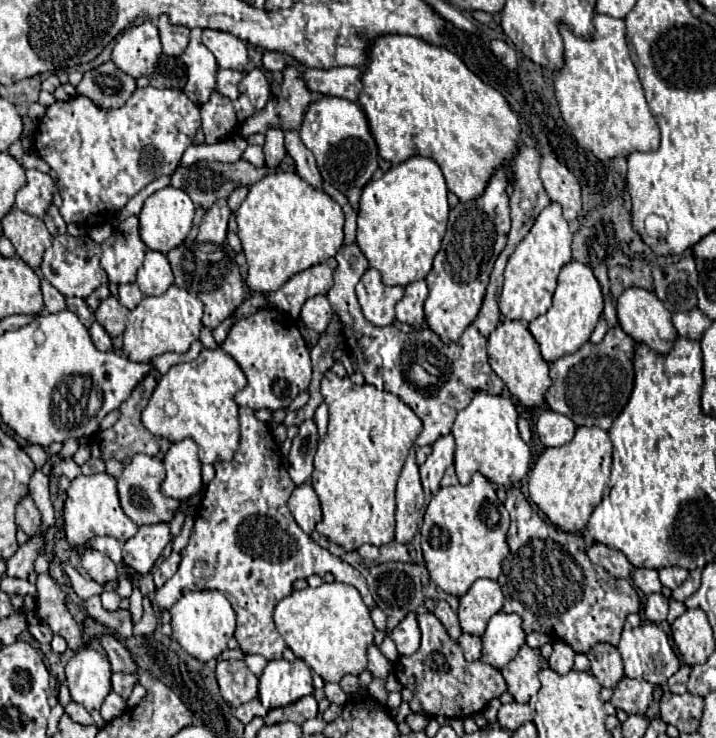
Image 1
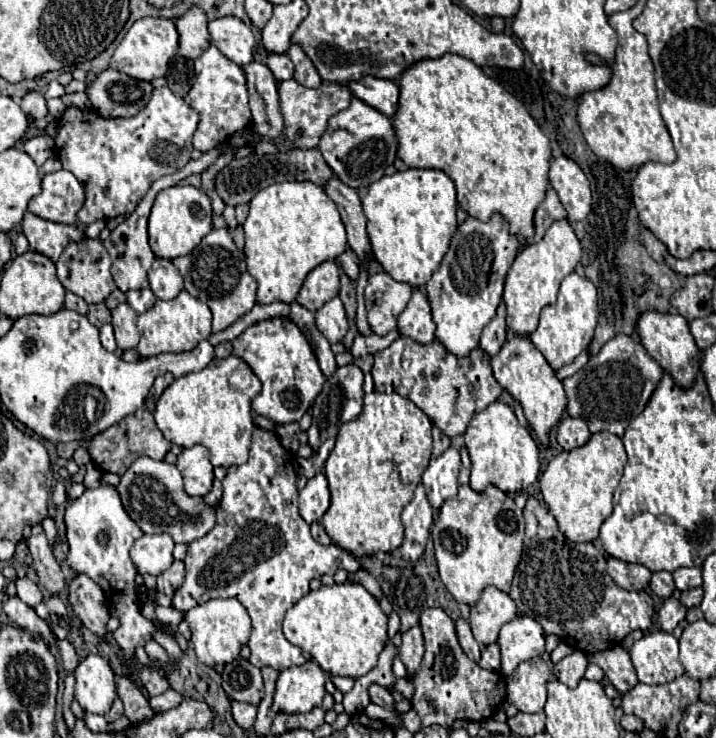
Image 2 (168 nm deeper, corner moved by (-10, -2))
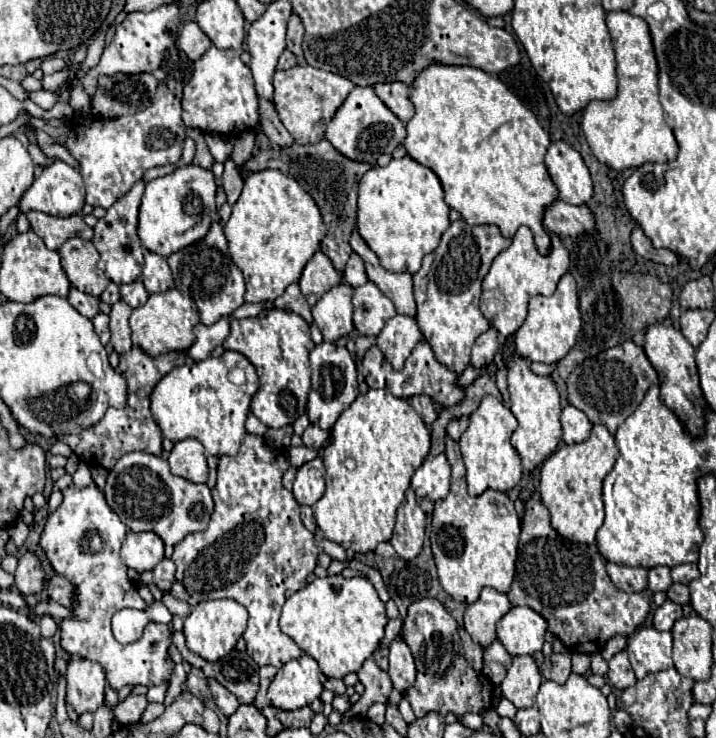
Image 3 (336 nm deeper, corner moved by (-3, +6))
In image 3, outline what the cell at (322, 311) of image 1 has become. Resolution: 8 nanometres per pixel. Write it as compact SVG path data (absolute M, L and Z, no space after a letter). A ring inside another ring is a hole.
M345 282L333 286L313 306L313 322L321 330L325 342L337 342L353 332L353 288Z

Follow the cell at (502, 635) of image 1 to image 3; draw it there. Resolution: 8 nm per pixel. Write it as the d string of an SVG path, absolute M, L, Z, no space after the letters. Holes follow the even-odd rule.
M513 606L497 624L497 640L509 654L535 654L545 642L547 620L529 606Z

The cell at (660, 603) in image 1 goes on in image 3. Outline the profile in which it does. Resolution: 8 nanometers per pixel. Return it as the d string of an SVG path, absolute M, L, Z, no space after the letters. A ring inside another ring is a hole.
M665 600L663 606L659 606L655 610L655 618L653 618L653 626L657 630L671 630L675 620L679 620L683 616L683 608L681 604L675 604L671 600Z

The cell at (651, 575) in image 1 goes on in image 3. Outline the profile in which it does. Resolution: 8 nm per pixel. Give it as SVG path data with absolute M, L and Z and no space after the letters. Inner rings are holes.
M655 566L649 570L649 588L653 592L665 592L671 586L671 574L667 566Z

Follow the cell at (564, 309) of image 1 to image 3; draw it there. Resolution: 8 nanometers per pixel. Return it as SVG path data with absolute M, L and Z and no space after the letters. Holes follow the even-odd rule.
M567 272L559 284L557 290L551 296L535 296L529 302L529 314L523 322L523 326L515 332L513 348L515 354L529 362L543 362L543 364L555 364L561 358L567 356L567 352L573 348L577 334L581 330L581 312L579 312L579 296L575 278Z

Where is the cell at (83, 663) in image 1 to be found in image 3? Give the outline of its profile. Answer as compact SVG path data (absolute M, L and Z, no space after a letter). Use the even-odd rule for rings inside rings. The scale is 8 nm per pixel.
M73 656L67 666L67 702L77 714L95 712L103 704L105 690L105 670L99 662Z

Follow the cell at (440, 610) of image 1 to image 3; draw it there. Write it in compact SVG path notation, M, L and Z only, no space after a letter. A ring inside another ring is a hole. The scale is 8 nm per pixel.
M461 628L459 630L459 636L461 636L461 642L463 642L463 650L465 650L465 660L469 662L469 666L477 672L481 672L483 668L483 648L477 646L471 636Z

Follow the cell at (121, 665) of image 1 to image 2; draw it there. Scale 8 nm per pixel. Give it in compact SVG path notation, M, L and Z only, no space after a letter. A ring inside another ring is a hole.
M78 574L68 588L68 602L72 610L80 616L88 630L106 640L106 622L110 618L110 610L106 596L102 594L102 588L86 574Z

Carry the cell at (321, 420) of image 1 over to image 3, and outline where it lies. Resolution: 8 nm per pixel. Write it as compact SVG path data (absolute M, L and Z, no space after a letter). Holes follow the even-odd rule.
M305 446L289 448L289 464L293 468L301 468L305 462L313 460L315 456L317 456L317 450L313 450L313 448L305 448Z

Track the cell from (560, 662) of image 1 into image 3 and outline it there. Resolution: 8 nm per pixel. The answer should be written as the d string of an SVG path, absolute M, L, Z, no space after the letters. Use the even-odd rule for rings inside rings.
M551 654L545 656L543 664L541 664L541 674L545 680L553 680L557 684L567 682L569 674L571 674L571 656L569 654Z

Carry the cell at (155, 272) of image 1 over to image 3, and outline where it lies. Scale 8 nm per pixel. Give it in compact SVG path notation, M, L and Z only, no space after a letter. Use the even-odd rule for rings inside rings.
M145 252L145 266L143 266L143 286L147 288L149 294L155 292L165 292L173 288L173 276L171 268L167 266L167 260L153 254Z

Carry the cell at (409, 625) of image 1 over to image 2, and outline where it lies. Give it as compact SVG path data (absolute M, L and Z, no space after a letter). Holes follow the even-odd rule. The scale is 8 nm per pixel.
M414 626L402 634L402 646L398 648L398 656L410 674L414 674L420 668L424 656L424 638L420 626Z

